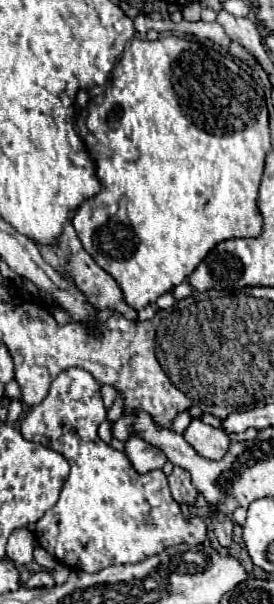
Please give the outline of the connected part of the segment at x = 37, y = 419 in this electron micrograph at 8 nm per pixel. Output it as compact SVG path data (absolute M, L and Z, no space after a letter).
M71 367L65 369L53 383L47 397L25 411L21 419L21 435L29 441L41 441L43 445L63 453L63 457L71 463L71 475L63 485L59 501L53 509L49 509L43 519L37 521L35 537L43 549L55 555L61 563L71 569L81 569L85 573L95 573L111 563L137 563L151 555L159 555L161 551L187 543L201 545L207 539L207 525L201 517L185 517L179 503L169 493L167 477L163 471L137 473L123 451L115 451L111 445L103 443L97 435L97 427L105 421L107 411L99 393L101 385L83 369Z

